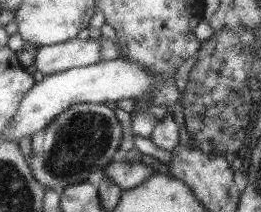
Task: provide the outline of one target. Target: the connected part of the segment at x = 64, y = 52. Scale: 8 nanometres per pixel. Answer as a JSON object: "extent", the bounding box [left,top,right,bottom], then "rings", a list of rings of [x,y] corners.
{"extent":[35,38,101,75],"rings":[[[74,38],[56,45],[44,45],[36,48],[35,65],[38,71],[48,75],[70,68],[92,65],[101,61],[100,39]]]}

